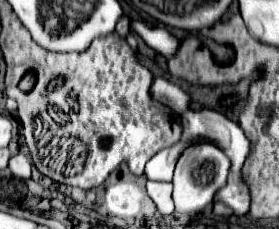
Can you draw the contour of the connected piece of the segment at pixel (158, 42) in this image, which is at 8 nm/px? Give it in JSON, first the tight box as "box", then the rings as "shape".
{"box":[131,19,179,59],"shape":[[[131,19],[131,29],[161,57],[171,59],[179,49],[179,39],[173,37],[164,26],[150,27],[145,22]]]}

